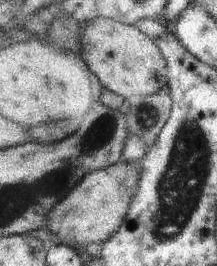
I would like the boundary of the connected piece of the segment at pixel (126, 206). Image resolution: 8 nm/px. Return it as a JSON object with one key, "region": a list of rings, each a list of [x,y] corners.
{"region":[[[122,161],[106,169],[89,173],[74,191],[65,197],[51,213],[47,227],[53,232],[56,240],[64,244],[89,248],[92,243],[103,245],[110,241],[126,221],[134,195],[139,192],[142,171],[134,168],[132,163]]]}

